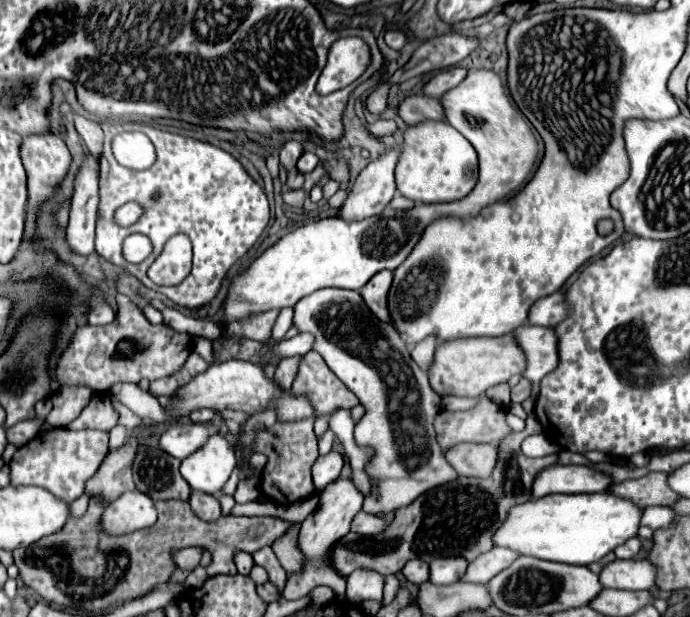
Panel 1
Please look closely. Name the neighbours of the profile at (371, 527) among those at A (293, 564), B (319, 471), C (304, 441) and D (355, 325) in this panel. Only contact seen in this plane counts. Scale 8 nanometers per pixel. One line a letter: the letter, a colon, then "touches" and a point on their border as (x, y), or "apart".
A: apart
B: apart
C: apart
D: touches (371, 513)

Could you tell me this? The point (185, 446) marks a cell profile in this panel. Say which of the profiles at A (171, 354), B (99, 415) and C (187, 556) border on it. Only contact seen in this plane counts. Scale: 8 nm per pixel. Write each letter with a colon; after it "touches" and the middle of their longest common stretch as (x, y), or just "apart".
A: apart
B: apart
C: apart

